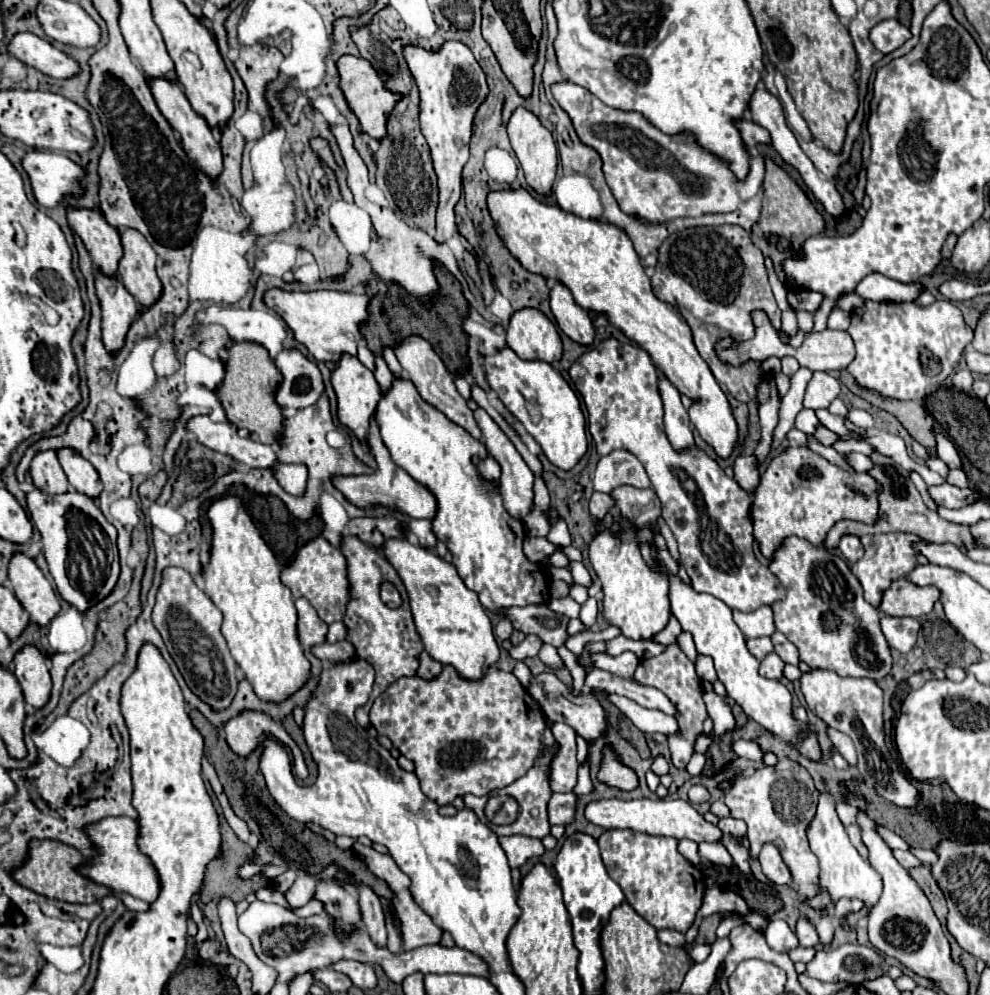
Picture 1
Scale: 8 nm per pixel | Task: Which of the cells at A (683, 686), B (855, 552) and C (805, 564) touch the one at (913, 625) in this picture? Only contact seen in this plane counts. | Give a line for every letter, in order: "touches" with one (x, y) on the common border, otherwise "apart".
A: apart
B: apart
C: touches (884, 634)

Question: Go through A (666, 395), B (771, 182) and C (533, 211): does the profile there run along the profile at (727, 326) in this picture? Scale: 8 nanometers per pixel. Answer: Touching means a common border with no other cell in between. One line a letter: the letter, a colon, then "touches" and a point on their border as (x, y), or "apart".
A: apart
B: touches (754, 244)
C: touches (690, 331)

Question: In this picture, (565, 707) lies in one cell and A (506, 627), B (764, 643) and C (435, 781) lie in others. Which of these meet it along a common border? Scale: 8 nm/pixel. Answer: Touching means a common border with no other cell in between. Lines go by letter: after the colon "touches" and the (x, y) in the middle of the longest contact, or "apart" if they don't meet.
A: apart
B: apart
C: touches (536, 702)

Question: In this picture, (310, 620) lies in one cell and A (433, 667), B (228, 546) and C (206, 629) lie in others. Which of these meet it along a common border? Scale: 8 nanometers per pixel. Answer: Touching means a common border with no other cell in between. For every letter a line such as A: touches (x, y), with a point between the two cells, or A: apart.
A: apart
B: touches (296, 626)
C: apart

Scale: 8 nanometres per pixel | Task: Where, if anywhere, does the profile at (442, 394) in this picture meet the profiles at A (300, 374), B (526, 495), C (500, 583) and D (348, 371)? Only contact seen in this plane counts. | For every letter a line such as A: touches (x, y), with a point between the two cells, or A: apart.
A: apart
B: touches (477, 423)
C: touches (435, 407)
D: apart

